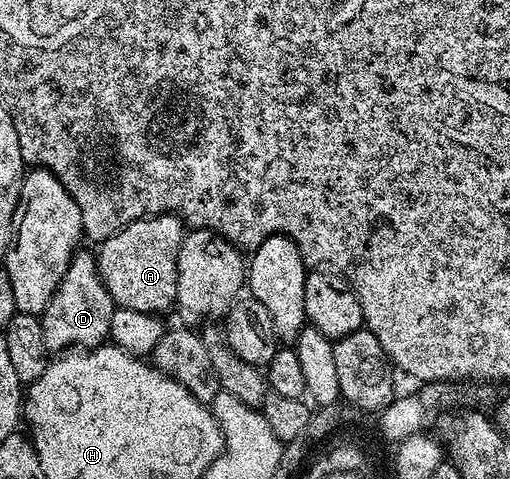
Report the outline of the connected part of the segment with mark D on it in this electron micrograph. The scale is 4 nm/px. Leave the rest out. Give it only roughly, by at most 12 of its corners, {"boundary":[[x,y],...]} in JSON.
{"boundary":[[77,253],[39,315],[49,352],[95,348],[117,308]]}

